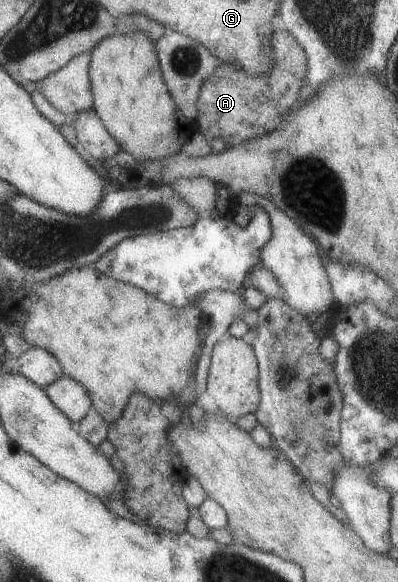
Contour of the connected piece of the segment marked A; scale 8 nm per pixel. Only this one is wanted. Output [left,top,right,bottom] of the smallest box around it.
[195,26,306,147]

